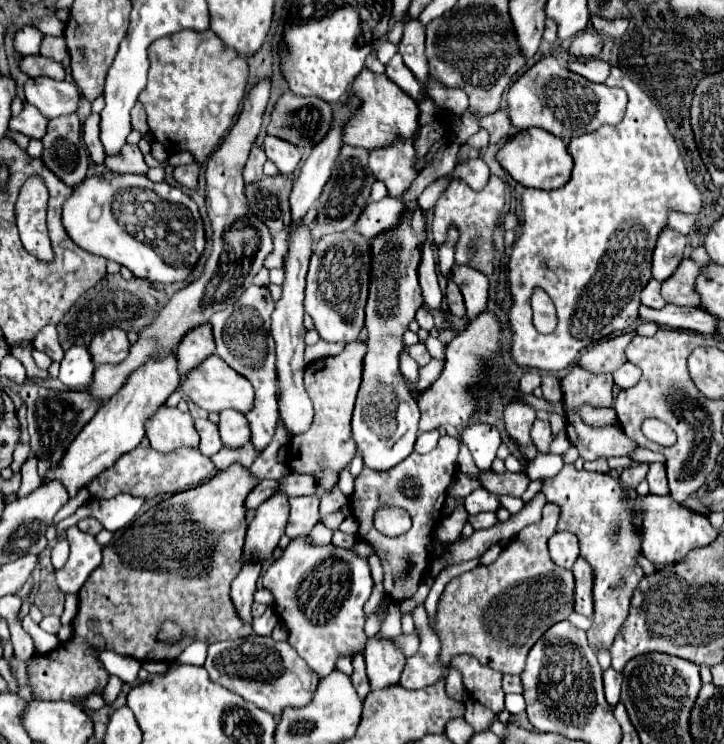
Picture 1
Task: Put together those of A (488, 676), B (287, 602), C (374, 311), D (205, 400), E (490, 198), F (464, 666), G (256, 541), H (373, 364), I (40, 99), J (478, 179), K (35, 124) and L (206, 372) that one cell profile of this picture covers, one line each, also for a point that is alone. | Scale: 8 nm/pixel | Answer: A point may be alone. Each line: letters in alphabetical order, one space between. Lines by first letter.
A F
B
C H
D L
E
G
I
J
K

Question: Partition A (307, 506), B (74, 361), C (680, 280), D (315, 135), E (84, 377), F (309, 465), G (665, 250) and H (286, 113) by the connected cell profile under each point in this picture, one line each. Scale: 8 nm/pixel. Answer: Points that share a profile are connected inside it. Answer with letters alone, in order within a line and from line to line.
A
B E
C
D H
F
G

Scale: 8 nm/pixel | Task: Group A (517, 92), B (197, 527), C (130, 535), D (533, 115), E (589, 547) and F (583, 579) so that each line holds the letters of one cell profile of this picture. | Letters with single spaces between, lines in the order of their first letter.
A D
B C
E
F

